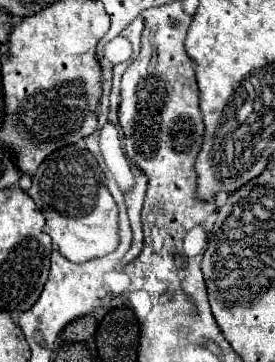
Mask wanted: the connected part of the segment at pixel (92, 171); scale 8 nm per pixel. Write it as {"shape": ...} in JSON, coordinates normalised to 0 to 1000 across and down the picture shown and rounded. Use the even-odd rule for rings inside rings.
{"shape":[[[240,401],[175,428],[124,478],[102,539],[167,599],[160,638],[247,721],[305,727],[429,682],[429,572],[378,511],[349,434],[320,412]]]}

